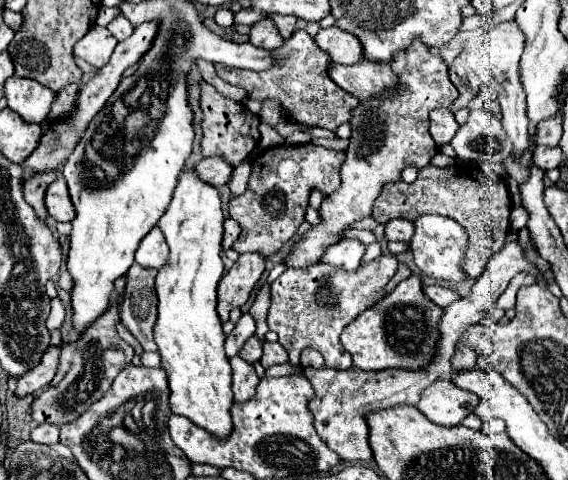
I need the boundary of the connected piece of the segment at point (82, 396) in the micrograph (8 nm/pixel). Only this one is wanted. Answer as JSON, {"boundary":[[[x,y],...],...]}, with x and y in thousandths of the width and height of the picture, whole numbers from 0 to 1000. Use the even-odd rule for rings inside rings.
{"boundary":[[[199,635],[199,640],[192,640],[185,648],[185,660],[174,660],[164,677],[157,677],[157,685],[150,685],[150,694],[136,710],[107,715],[107,760],[104,760],[104,773],[100,773],[97,790],[90,794],[90,802],[58,835],[58,848],[55,848],[58,881],[65,881],[65,885],[76,885],[76,881],[114,885],[114,881],[136,873],[143,860],[150,860],[150,852],[157,852],[157,844],[164,844],[164,835],[174,835],[192,815],[199,790],[234,748],[234,727],[202,690],[206,669],[210,669],[210,640]]]}

